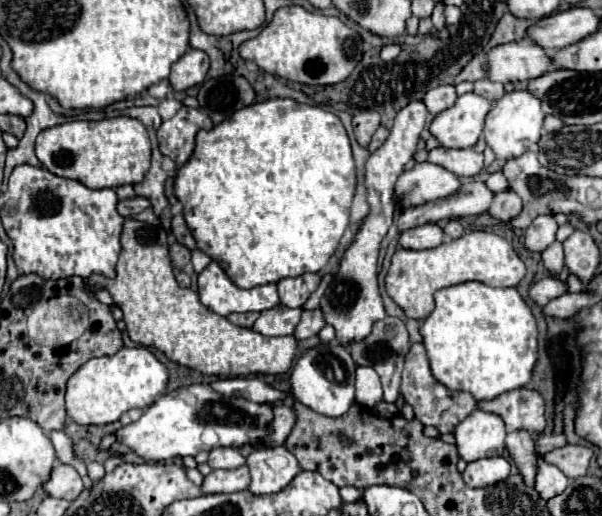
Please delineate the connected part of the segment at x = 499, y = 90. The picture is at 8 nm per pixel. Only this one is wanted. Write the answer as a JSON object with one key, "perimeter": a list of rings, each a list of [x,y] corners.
{"perimeter":[[[483,78],[483,80],[477,80],[477,82],[475,82],[475,92],[477,92],[479,96],[483,96],[483,98],[491,100],[491,102],[499,100],[499,98],[505,94],[503,84],[499,84],[499,82],[491,82],[491,80],[487,80],[487,78]]]}

